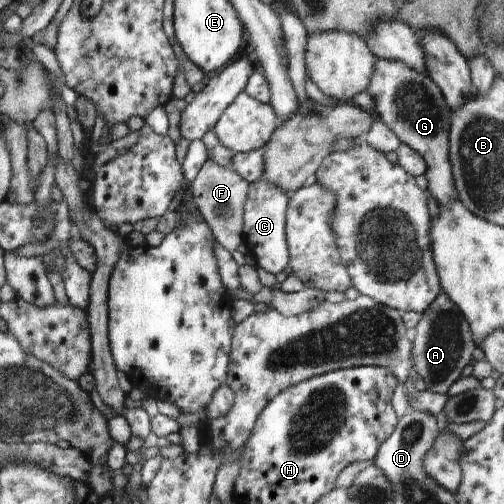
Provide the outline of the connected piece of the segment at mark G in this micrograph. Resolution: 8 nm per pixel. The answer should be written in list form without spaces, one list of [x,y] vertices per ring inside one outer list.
[[[377,59],[374,74],[365,92],[373,97],[375,107],[372,112],[375,117],[385,122],[402,143],[424,158],[427,164],[425,177],[429,184],[428,193],[437,200],[439,206],[446,206],[452,200],[458,199],[452,178],[452,166],[448,160],[448,132],[452,109],[428,73],[416,72],[404,62]]]

